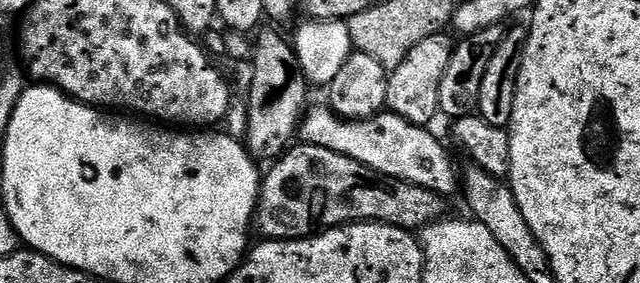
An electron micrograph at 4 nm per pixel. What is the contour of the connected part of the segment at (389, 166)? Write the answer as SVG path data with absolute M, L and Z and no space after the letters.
M331 108L323 109L309 109L303 115L298 127L298 134L307 145L317 146L318 148L330 148L330 152L338 152L342 156L350 156L350 160L358 160L358 164L378 172L384 178L402 180L406 184L414 184L427 190L433 190L434 193L441 196L449 196L448 194L455 192L456 166L452 163L452 158L448 155L447 148L431 134L431 129L410 124L402 116L391 112L381 112L375 114L373 118L349 120L340 118Z

